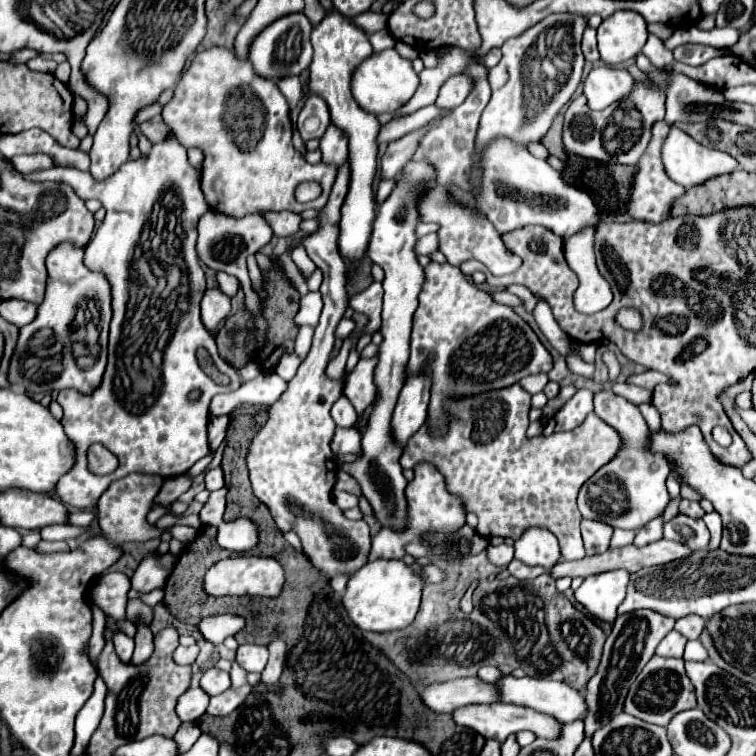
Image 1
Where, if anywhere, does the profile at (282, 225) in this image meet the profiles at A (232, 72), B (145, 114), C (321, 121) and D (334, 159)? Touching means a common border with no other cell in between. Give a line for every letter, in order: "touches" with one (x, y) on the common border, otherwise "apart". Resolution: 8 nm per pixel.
A: touches (279, 211)
B: apart
C: apart
D: apart

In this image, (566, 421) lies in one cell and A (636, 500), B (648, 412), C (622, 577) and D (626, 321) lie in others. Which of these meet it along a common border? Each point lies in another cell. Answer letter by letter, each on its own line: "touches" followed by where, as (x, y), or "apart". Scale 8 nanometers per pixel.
A: touches (593, 401)
B: apart
C: apart
D: apart

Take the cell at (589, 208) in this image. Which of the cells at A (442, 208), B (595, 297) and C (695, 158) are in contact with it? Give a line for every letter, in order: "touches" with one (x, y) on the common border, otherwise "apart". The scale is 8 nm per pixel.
A: touches (492, 223)
B: touches (580, 232)
C: apart

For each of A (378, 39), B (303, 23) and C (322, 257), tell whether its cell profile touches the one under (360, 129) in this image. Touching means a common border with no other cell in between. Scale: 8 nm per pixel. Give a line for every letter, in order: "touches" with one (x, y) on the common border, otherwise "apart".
A: touches (370, 44)
B: touches (312, 47)
C: touches (339, 212)

